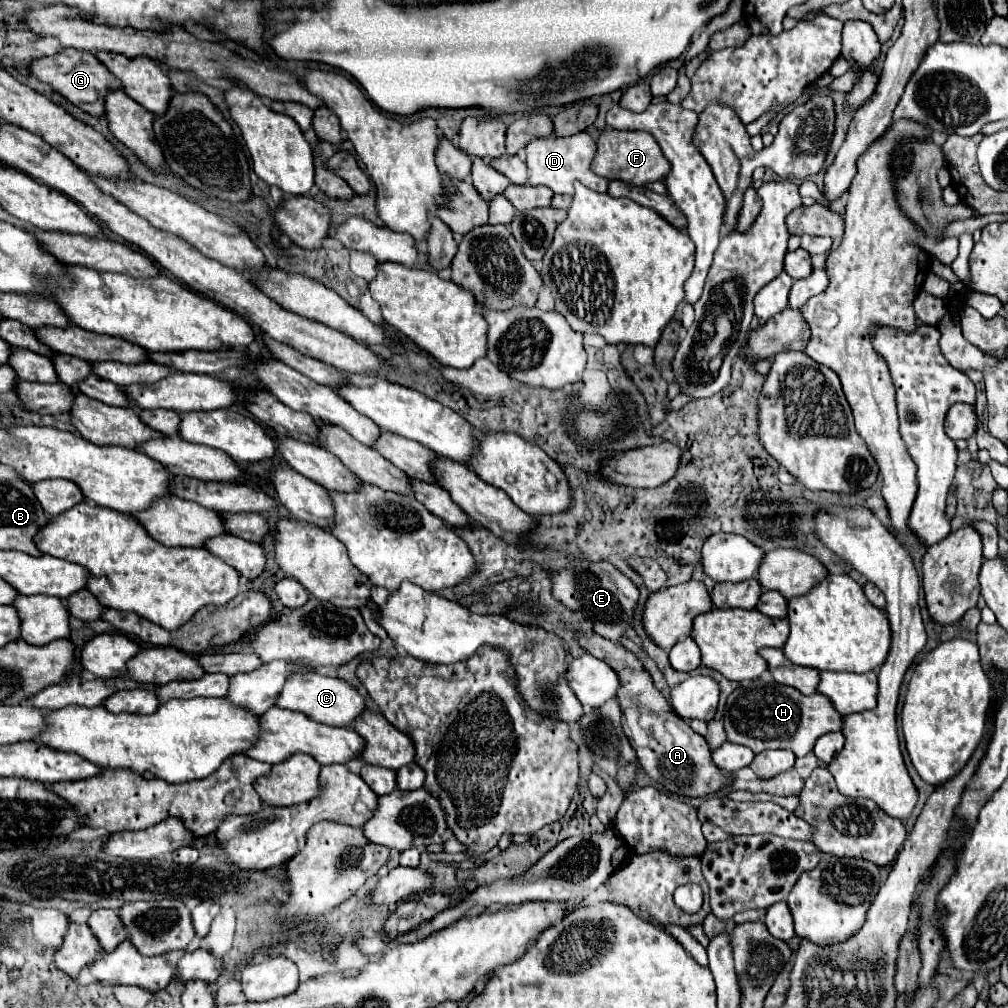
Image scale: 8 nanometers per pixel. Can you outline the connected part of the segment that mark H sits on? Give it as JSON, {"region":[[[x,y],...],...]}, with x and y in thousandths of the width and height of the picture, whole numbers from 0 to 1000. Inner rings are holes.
{"region":[[[739,676],[721,691],[719,707],[721,735],[739,739],[747,747],[761,743],[783,743],[791,751],[799,751],[807,745],[809,735],[824,725],[834,725],[836,711],[828,705],[824,695],[814,688],[797,689],[787,682],[773,678],[741,678]]]}

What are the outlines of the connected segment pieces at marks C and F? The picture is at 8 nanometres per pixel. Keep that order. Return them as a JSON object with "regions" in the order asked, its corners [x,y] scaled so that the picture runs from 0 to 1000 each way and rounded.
{"regions":[[[[295,664],[291,670],[285,672],[285,678],[281,680],[281,686],[275,689],[273,699],[287,705],[297,705],[307,713],[313,713],[314,717],[324,717],[330,721],[348,721],[348,717],[352,717],[352,713],[362,703],[362,693],[340,674]]],[[[598,128],[592,138],[592,154],[586,160],[586,170],[594,176],[614,178],[632,186],[638,186],[648,180],[660,178],[664,172],[664,160],[658,156],[656,146],[644,132],[626,132],[626,130],[612,130],[612,128]]]]}

